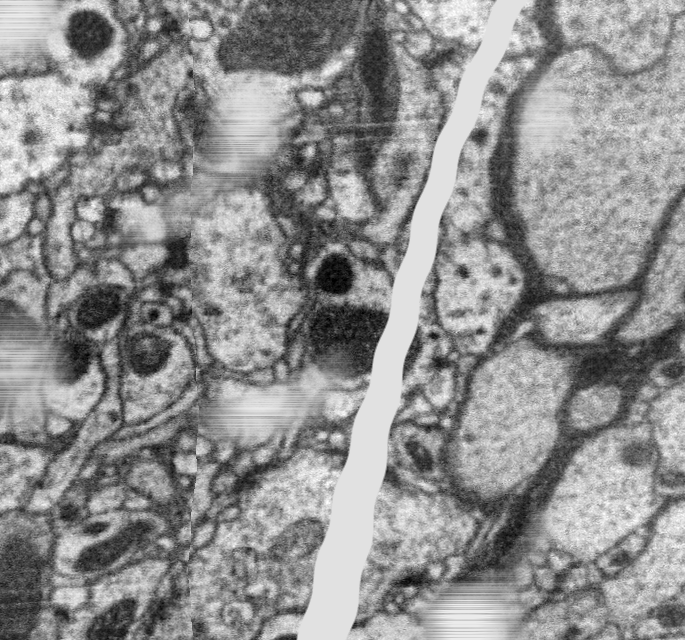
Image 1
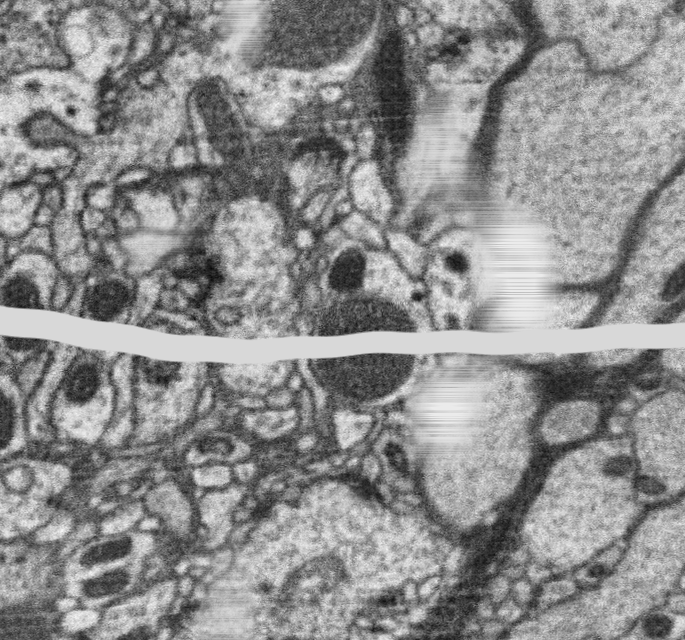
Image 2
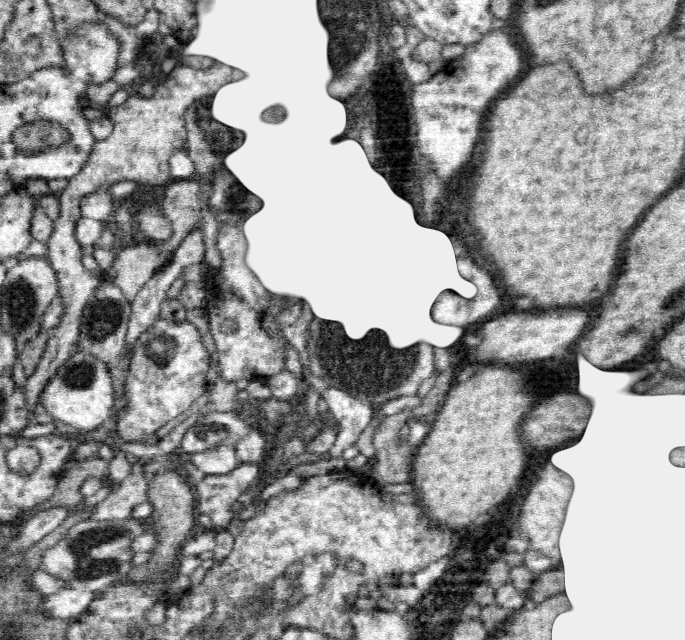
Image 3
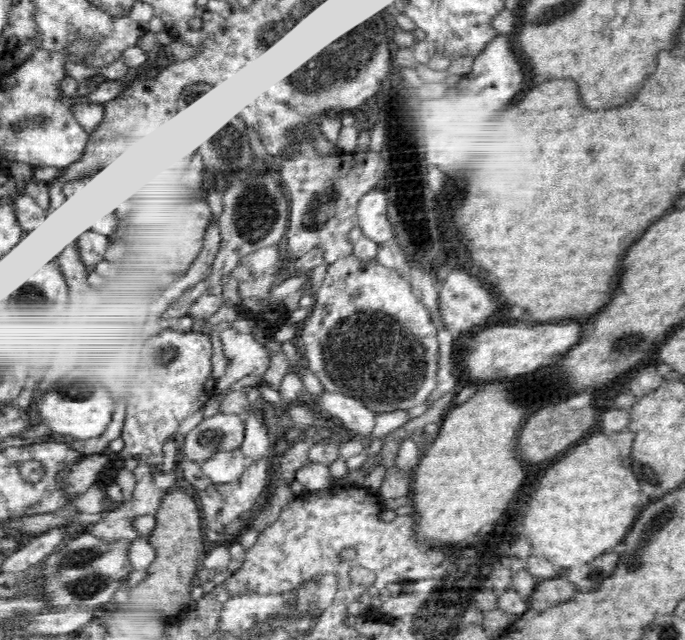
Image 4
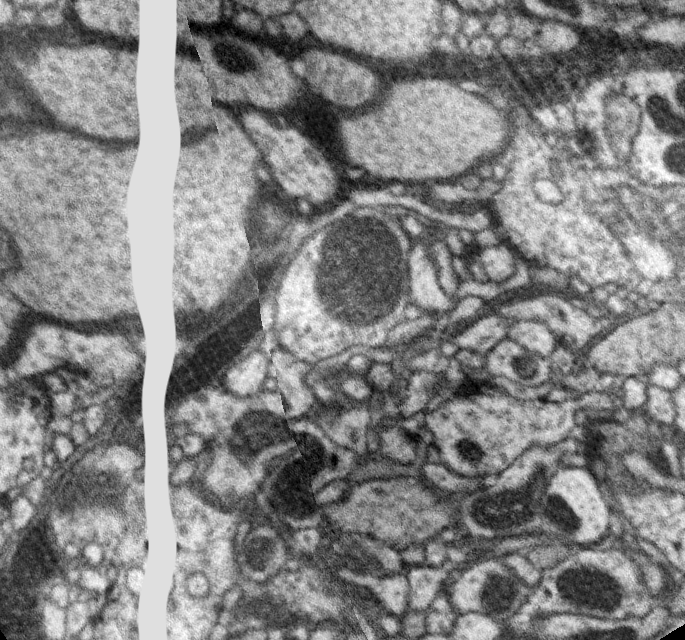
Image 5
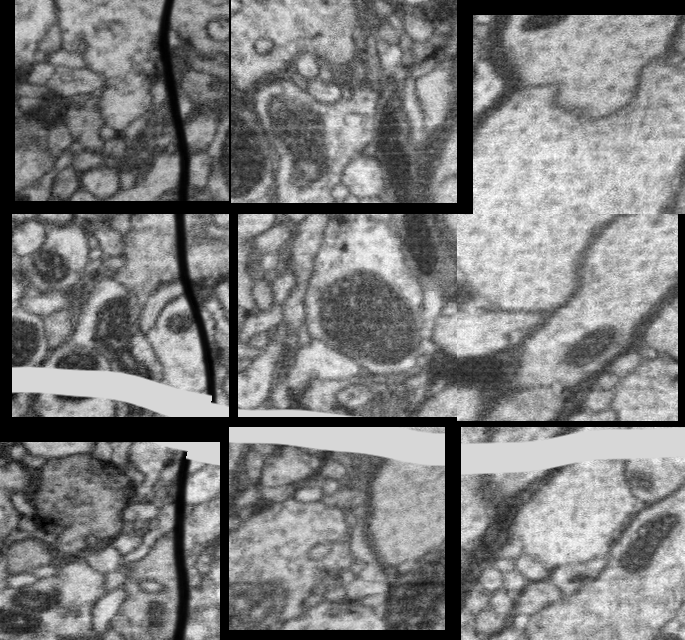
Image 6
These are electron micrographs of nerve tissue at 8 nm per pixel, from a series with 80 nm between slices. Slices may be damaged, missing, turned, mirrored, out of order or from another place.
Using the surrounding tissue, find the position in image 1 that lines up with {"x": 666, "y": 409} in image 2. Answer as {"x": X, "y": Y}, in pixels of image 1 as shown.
{"x": 684, "y": 398}

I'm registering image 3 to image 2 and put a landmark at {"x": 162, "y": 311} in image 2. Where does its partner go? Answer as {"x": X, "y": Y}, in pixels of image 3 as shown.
{"x": 161, "y": 323}

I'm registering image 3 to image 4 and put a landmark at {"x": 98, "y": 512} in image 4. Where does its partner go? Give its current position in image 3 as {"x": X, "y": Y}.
{"x": 91, "y": 502}

